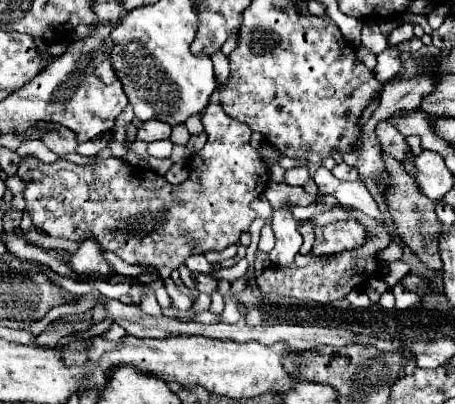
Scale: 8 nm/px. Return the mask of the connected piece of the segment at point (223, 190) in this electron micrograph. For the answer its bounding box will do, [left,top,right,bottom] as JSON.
[17,101,269,279]

